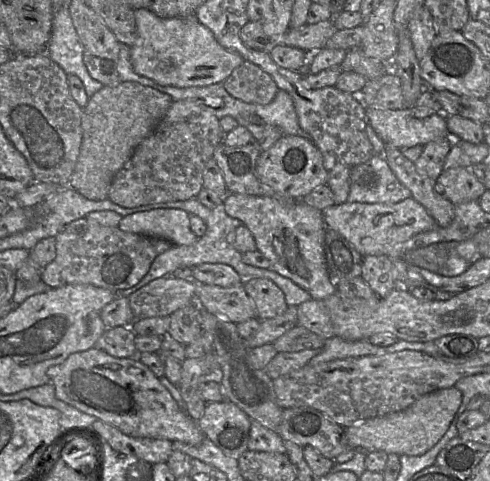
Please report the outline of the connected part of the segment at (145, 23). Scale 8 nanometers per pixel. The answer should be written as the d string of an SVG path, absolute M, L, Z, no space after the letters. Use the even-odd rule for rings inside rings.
M147 9L133 10L137 39L130 48L134 71L158 84L185 88L222 83L245 60L222 47L194 15L161 18Z

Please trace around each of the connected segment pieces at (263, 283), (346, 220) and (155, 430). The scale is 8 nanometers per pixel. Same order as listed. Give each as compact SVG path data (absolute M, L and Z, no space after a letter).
M254 278L243 285L255 304L259 320L274 318L286 311L288 304L285 295L273 281L265 278Z
M413 197L397 203L344 202L323 211L326 228L341 234L362 255L389 255L415 235L438 227L427 210Z
M93 347L71 354L61 364L51 367L48 376L59 400L118 428L129 436L181 441L192 446L199 445L205 439L197 422L179 407L159 378L137 357L117 358Z

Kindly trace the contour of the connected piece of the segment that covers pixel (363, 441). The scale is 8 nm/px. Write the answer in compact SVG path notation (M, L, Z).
M455 387L427 393L408 408L370 418L345 428L351 448L382 451L387 454L419 456L430 450L446 433L462 402L462 393Z

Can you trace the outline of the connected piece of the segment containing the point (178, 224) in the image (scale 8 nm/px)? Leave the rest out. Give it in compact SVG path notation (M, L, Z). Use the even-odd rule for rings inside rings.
M161 208L123 216L118 228L124 232L166 240L173 245L192 245L198 237L191 231L189 213Z

